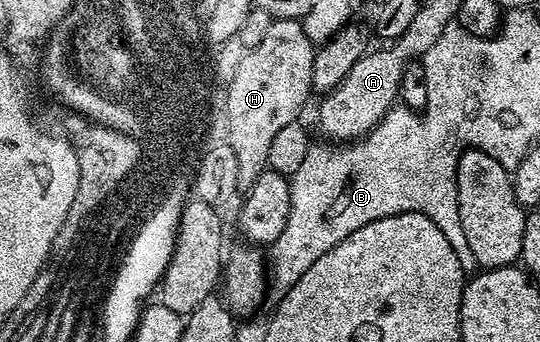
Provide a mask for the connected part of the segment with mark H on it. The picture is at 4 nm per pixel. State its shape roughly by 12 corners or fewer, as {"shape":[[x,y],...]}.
{"shape":[[301,19],[272,22],[225,85],[238,187],[312,97]]}

